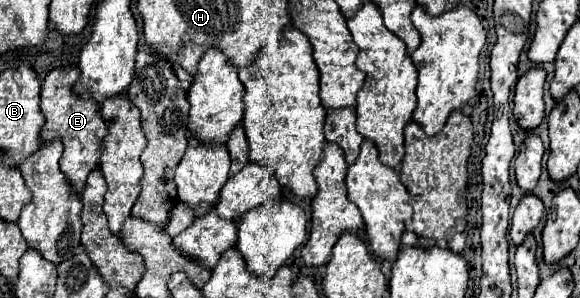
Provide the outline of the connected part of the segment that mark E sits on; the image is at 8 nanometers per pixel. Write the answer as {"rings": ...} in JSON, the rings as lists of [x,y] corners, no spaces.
{"rings":[[[55,68],[47,74],[41,88],[41,112],[45,116],[45,126],[41,130],[41,140],[51,142],[61,138],[65,152],[59,160],[61,172],[65,172],[67,182],[73,192],[81,192],[85,188],[87,176],[99,168],[99,158],[103,150],[103,138],[107,136],[107,126],[101,120],[99,106],[91,100],[81,100],[73,94],[73,84],[79,80],[77,68]]]}

